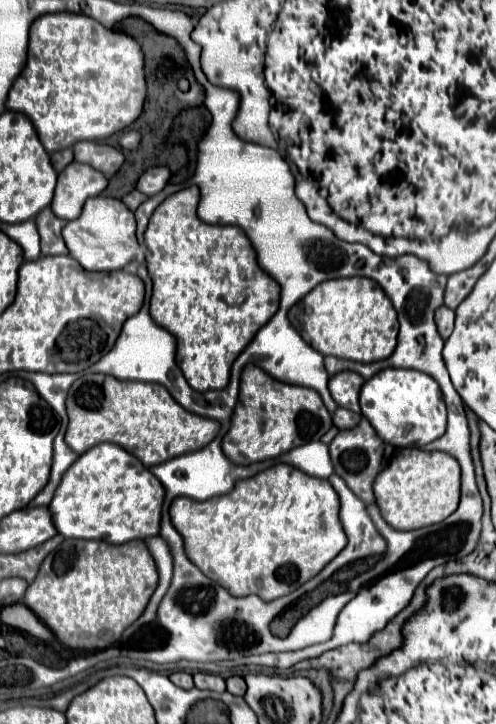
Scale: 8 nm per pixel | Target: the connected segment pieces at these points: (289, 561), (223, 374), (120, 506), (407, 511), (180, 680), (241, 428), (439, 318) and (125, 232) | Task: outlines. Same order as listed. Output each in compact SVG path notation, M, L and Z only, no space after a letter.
M276 464L248 480L238 480L232 492L204 502L176 498L170 506L174 528L184 538L186 556L202 574L226 588L232 596L256 594L262 600L276 600L314 578L346 546L346 534L338 520L338 494L328 480L312 478L288 464Z
M196 186L170 194L150 216L144 232L148 246L146 268L154 282L150 298L152 320L176 336L176 360L196 392L222 390L228 384L230 366L236 356L248 346L254 334L274 316L280 300L280 286L258 264L254 274L254 250L246 234L236 226L204 224L196 216L200 190Z
M98 444L78 456L64 472L48 508L58 534L64 538L124 544L160 532L162 500L164 488L160 480L138 458L116 444Z
M404 448L374 480L374 496L382 518L396 530L414 530L442 522L460 500L460 466L446 452Z
M172 672L172 674L170 674L170 680L172 680L176 686L184 688L184 690L190 690L190 688L194 686L192 674L188 674L188 672Z
M246 364L240 376L240 394L230 428L222 438L222 452L234 464L252 464L276 458L308 440L318 440L332 426L332 418L312 388L274 380L256 364Z
M440 306L440 310L436 310L434 320L436 320L440 336L446 340L454 330L454 310L450 310L448 306Z
M88 198L88 202L82 208L82 214L64 226L62 236L70 250L70 256L84 270L120 270L132 262L138 250L134 214L116 198Z

